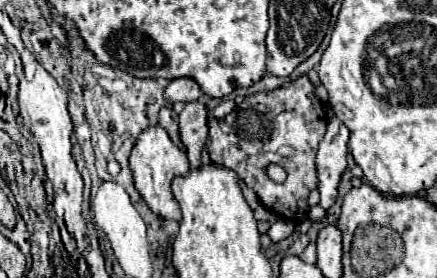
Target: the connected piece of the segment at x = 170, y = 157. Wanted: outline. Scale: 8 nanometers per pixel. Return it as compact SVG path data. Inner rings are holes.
M149 125L147 129L143 129L139 133L139 137L133 145L131 157L129 157L129 169L133 173L135 189L141 193L141 197L151 207L151 211L163 219L179 221L181 211L179 211L179 205L171 193L171 181L173 181L173 177L187 173L189 161L187 161L187 155L179 147L173 145L173 141L169 139L167 131L161 125Z

